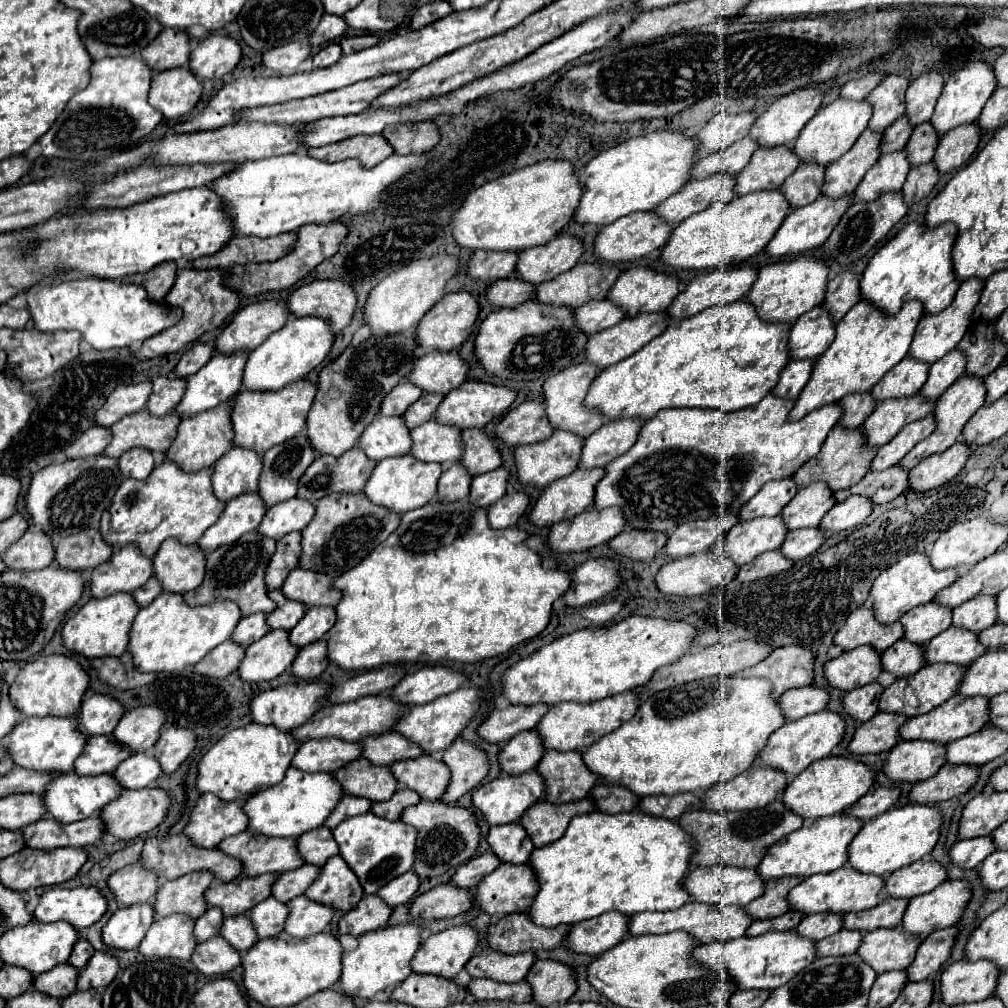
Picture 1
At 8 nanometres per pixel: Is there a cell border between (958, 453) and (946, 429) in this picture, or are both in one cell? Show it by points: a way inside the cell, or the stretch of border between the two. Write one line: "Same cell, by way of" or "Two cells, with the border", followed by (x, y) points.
Two cells, with the border (910, 469), (915, 468), (927, 456), (943, 452), (943, 450), (950, 448), (953, 444), (962, 441)

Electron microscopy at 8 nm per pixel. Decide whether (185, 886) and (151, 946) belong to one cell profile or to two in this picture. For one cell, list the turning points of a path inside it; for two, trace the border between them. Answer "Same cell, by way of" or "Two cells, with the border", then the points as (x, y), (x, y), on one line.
Two cells, with the border (156, 917), (165, 917), (170, 916), (171, 914), (181, 913), (188, 914), (189, 916), (192, 916), (196, 919)

